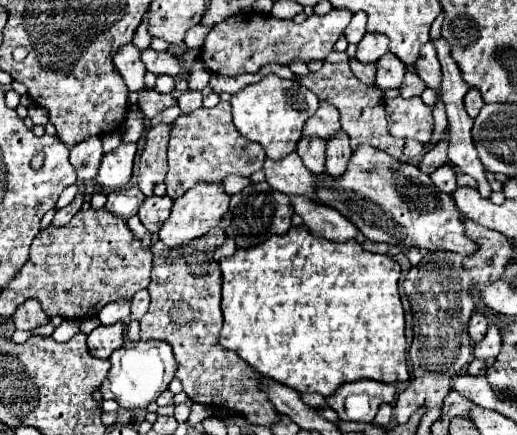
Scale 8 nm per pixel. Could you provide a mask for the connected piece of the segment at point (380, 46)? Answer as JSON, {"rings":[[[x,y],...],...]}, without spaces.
{"rings":[[[367,33],[361,43],[357,45],[357,55],[355,59],[361,63],[377,63],[379,57],[383,57],[389,51],[389,39],[381,33]]]}

